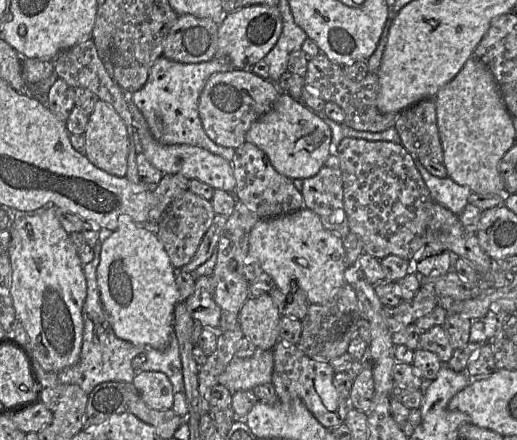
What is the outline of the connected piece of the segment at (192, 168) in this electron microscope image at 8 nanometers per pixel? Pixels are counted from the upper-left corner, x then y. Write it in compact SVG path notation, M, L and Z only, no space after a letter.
M130 92L124 93L125 100L132 114L132 122L141 140L142 152L155 168L159 169L163 174L180 174L188 178L190 181L192 179L199 180L210 185L213 189L221 189L230 193L234 191L236 180L231 162L202 147L187 144L166 145L160 143L153 137L141 110L131 102Z

